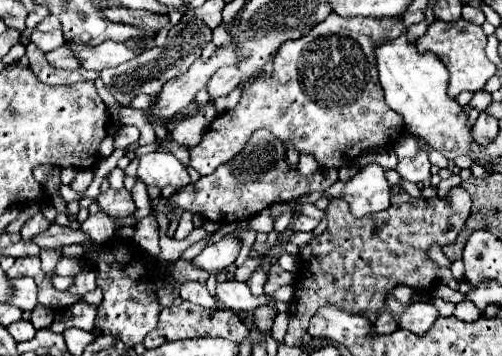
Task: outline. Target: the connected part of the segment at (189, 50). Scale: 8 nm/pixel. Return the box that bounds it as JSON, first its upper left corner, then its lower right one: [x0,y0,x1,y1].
[101,18,211,106]

